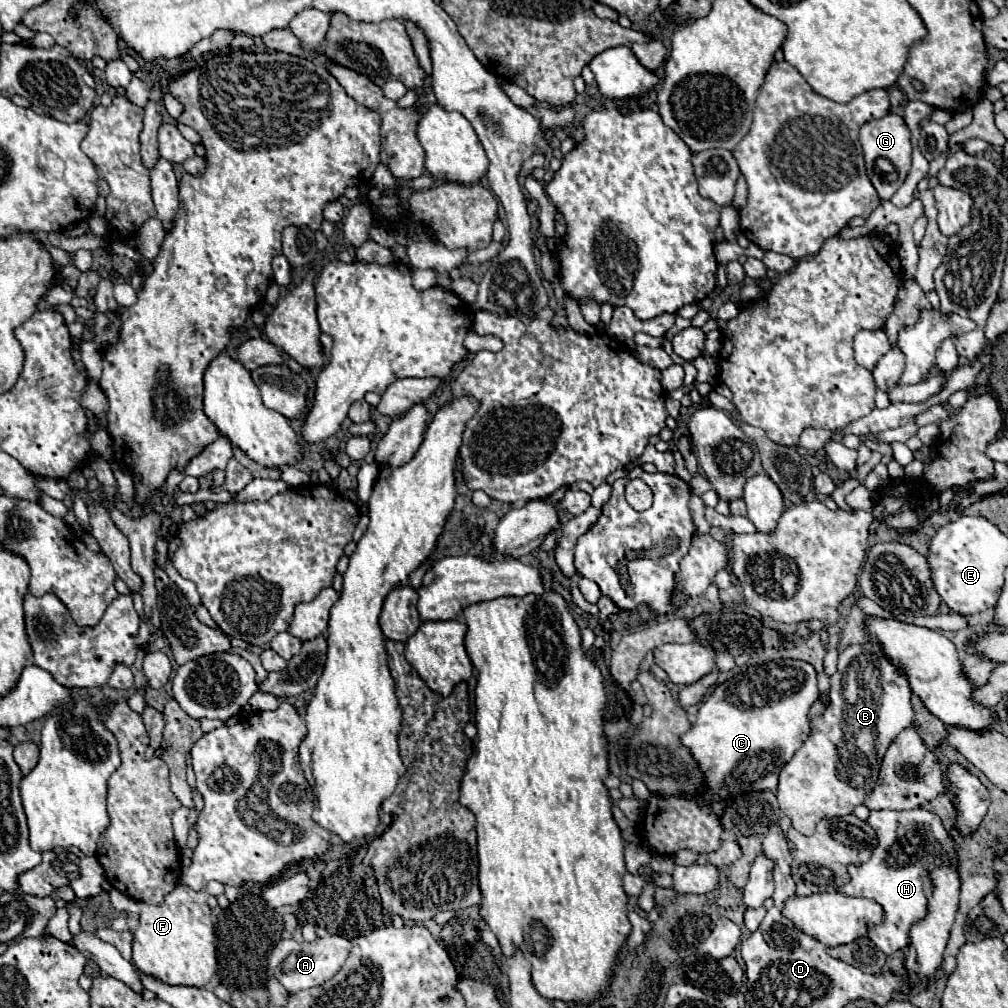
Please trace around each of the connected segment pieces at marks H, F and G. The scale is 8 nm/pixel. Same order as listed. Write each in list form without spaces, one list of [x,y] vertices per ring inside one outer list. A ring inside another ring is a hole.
[[[925,808],[913,810],[877,810],[871,812],[867,824],[877,834],[877,848],[865,864],[849,864],[849,882],[839,886],[837,892],[845,896],[859,896],[875,900],[883,908],[881,924],[867,926],[867,938],[883,950],[885,954],[895,954],[907,946],[907,928],[925,916],[927,896],[931,894],[931,884],[927,872],[937,864],[957,862],[955,844],[949,832],[943,828],[941,818]],[[939,852],[939,856],[935,856]]]
[[[179,884],[165,896],[163,904],[157,906],[131,900],[115,888],[108,895],[116,910],[136,911],[139,914],[141,924],[133,934],[133,964],[139,972],[147,972],[147,976],[155,976],[157,980],[175,986],[203,988],[211,980],[217,970],[217,958],[207,892],[195,892],[185,884]]]
[[[889,112],[879,120],[871,120],[861,126],[859,142],[863,148],[869,180],[873,182],[879,198],[889,200],[895,194],[895,190],[903,184],[911,166],[911,132],[905,120],[895,112]]]

